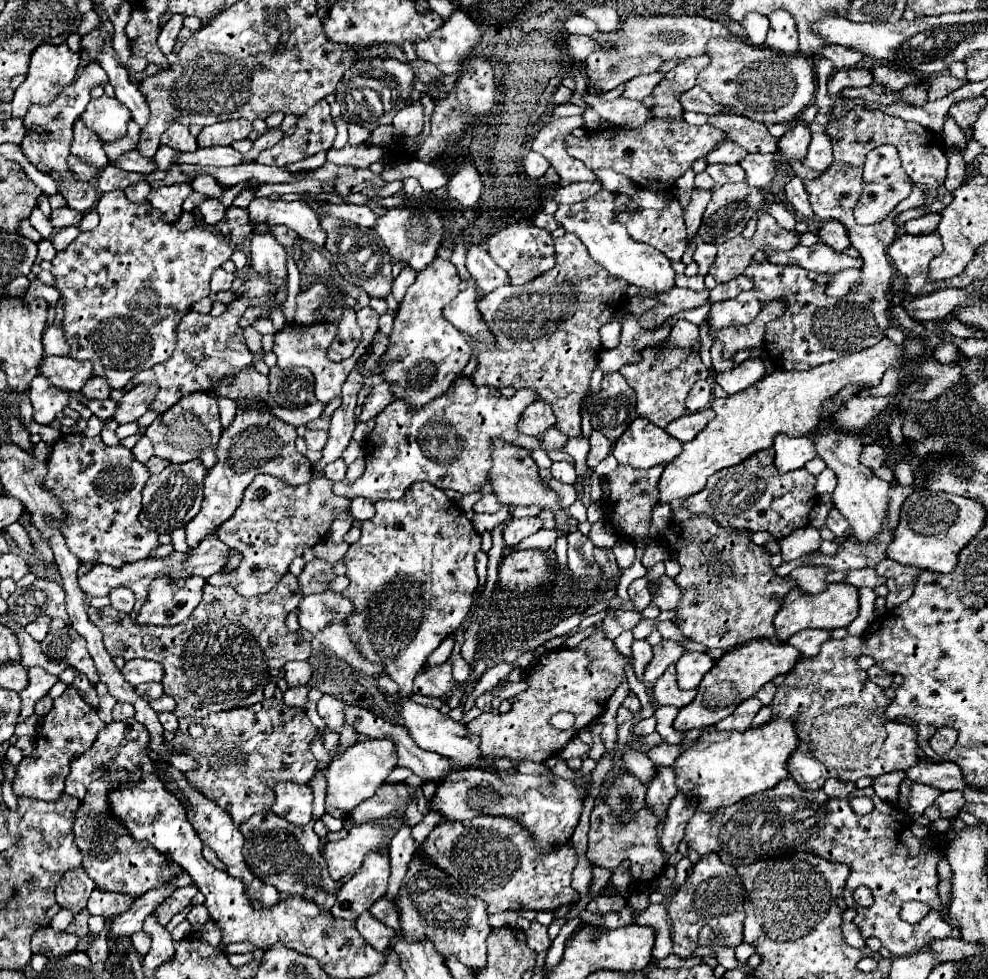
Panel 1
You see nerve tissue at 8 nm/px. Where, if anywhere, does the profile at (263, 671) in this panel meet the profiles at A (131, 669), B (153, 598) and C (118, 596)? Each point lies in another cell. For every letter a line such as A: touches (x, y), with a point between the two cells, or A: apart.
A: touches (153, 661)
B: touches (178, 623)
C: touches (119, 610)

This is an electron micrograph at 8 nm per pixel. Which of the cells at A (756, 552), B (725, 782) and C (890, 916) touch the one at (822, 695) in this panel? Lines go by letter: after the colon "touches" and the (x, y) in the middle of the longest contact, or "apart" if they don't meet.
A: apart
B: touches (797, 735)
C: touches (801, 786)

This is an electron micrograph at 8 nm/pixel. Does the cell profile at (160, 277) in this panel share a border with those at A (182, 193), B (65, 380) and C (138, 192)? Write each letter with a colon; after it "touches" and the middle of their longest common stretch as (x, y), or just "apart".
A: touches (160, 212)
B: touches (83, 360)
C: touches (127, 196)

